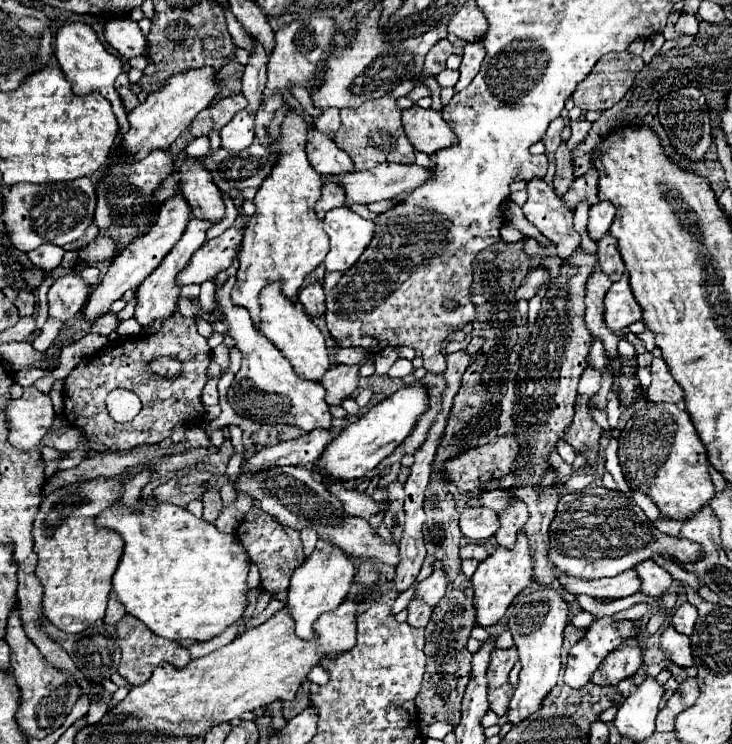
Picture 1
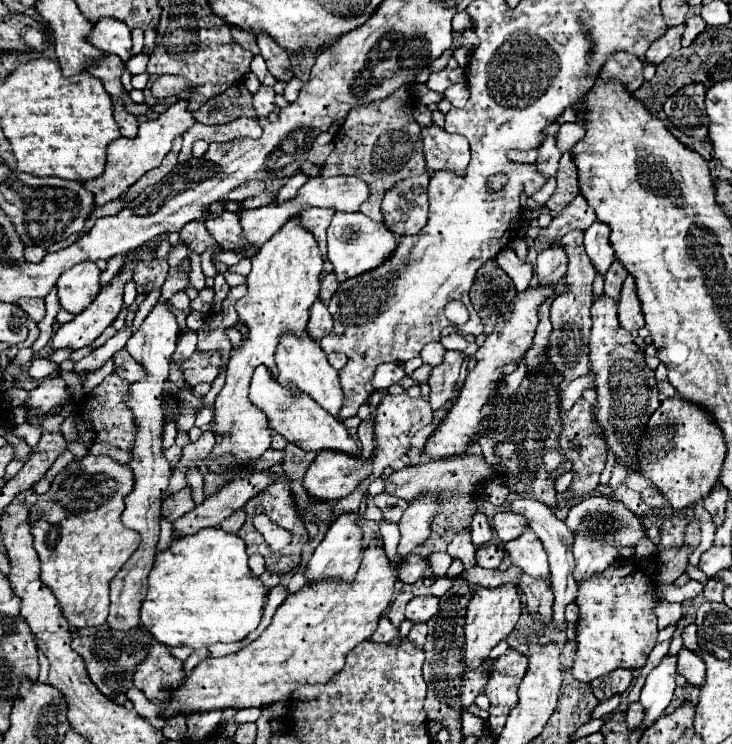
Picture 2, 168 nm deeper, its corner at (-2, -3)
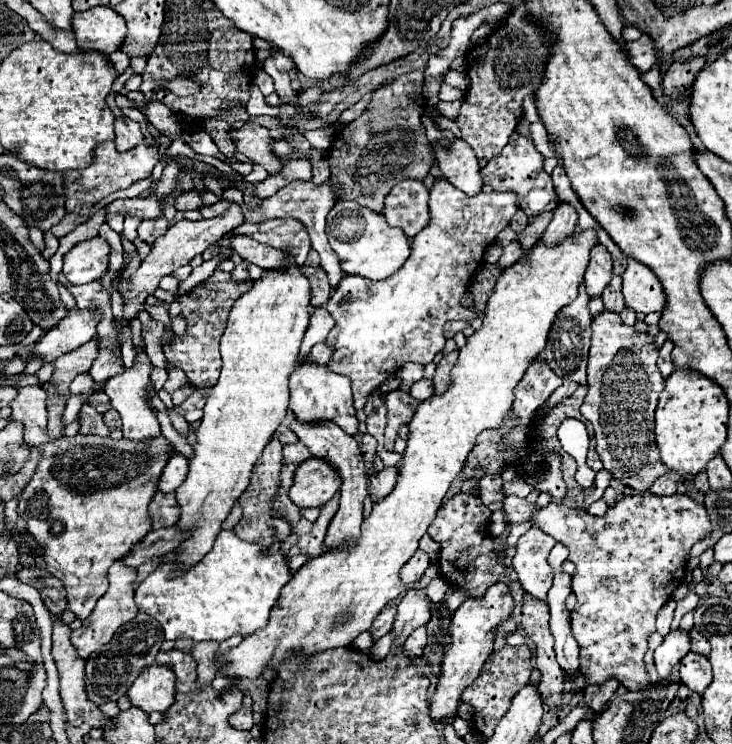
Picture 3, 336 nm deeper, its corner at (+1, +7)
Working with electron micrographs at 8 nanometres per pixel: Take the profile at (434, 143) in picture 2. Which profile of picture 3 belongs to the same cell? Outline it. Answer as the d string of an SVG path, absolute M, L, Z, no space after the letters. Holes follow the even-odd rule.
M451 139L449 147L443 147L441 141L433 143L437 165L441 173L463 193L475 195L481 191L483 181L479 175L479 163L473 149L463 139Z

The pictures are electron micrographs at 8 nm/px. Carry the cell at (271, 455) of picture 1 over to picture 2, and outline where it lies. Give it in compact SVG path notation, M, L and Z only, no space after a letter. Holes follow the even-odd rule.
M272 467L272 469L268 469L268 471L254 471L254 473L248 475L248 477L242 477L242 479L236 479L236 481L226 483L216 495L206 497L204 503L196 505L190 513L182 515L182 517L174 523L174 537L194 535L196 531L206 529L206 527L220 527L220 523L222 523L226 517L230 517L234 511L242 509L248 499L252 499L252 497L258 495L266 485L270 485L270 483L280 475L280 471L282 471L282 467Z

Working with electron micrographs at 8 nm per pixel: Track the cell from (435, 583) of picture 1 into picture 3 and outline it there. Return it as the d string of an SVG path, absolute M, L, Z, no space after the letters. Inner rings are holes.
M409 589L405 593L405 597L401 599L399 607L397 607L397 617L395 617L395 647L401 647L407 639L407 635L425 625L431 619L431 601L427 597L427 593L423 589Z

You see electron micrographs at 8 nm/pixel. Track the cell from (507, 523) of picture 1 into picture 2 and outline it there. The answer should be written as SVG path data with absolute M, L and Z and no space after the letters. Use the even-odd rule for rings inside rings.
M526 529L518 539L506 543L506 553L512 559L512 565L520 567L534 579L548 579L548 559L540 539L534 531Z

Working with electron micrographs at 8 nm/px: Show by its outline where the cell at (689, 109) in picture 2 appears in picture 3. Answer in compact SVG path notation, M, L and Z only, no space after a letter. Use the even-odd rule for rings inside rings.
M693 57L685 63L671 65L671 69L663 77L663 97L665 105L673 115L687 115L691 105L693 81L703 69L703 57Z

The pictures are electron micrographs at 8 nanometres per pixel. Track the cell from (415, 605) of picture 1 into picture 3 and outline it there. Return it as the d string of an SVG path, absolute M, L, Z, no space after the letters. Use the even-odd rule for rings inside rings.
M419 627L415 629L415 633L411 633L403 645L411 655L421 655L423 653L423 647L425 647L425 627Z

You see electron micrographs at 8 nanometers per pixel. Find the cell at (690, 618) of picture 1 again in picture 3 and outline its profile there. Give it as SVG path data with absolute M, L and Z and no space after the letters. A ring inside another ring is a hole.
M691 629L689 637L691 637L691 651L701 653L701 655L707 655L711 651L711 647L707 645L707 639L697 629Z

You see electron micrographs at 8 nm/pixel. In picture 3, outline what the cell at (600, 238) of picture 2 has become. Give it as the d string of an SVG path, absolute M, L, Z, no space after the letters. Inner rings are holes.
M597 243L591 249L591 261L585 271L585 289L589 297L601 295L607 281L613 277L613 263L611 263L611 253L607 251L605 245Z

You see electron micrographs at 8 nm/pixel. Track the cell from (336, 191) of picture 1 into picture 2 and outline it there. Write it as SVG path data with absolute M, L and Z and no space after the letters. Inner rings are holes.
M306 209L300 215L300 223L302 227L306 227L306 231L310 231L314 235L314 239L318 239L318 249L322 249L322 255L326 255L326 229L330 225L334 211L330 209Z

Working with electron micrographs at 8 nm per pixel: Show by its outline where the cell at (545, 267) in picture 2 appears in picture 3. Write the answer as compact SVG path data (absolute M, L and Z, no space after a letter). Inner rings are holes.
M561 203L547 227L547 231L543 233L541 237L541 243L543 245L559 245L563 243L567 237L571 237L575 233L575 225L577 225L577 211L567 205L567 203Z

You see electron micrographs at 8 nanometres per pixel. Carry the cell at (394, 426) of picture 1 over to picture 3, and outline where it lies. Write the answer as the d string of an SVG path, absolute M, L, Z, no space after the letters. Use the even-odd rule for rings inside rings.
M309 457L295 471L295 483L289 497L299 507L321 507L341 487L339 473L321 457Z

